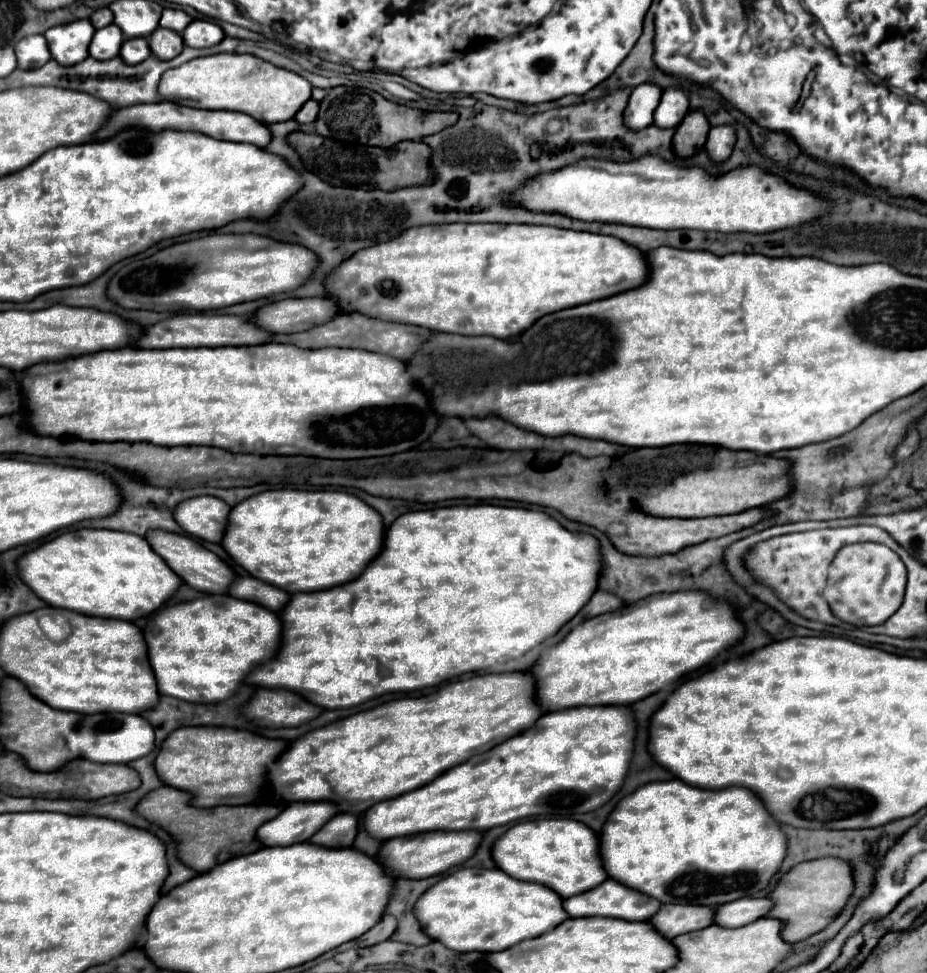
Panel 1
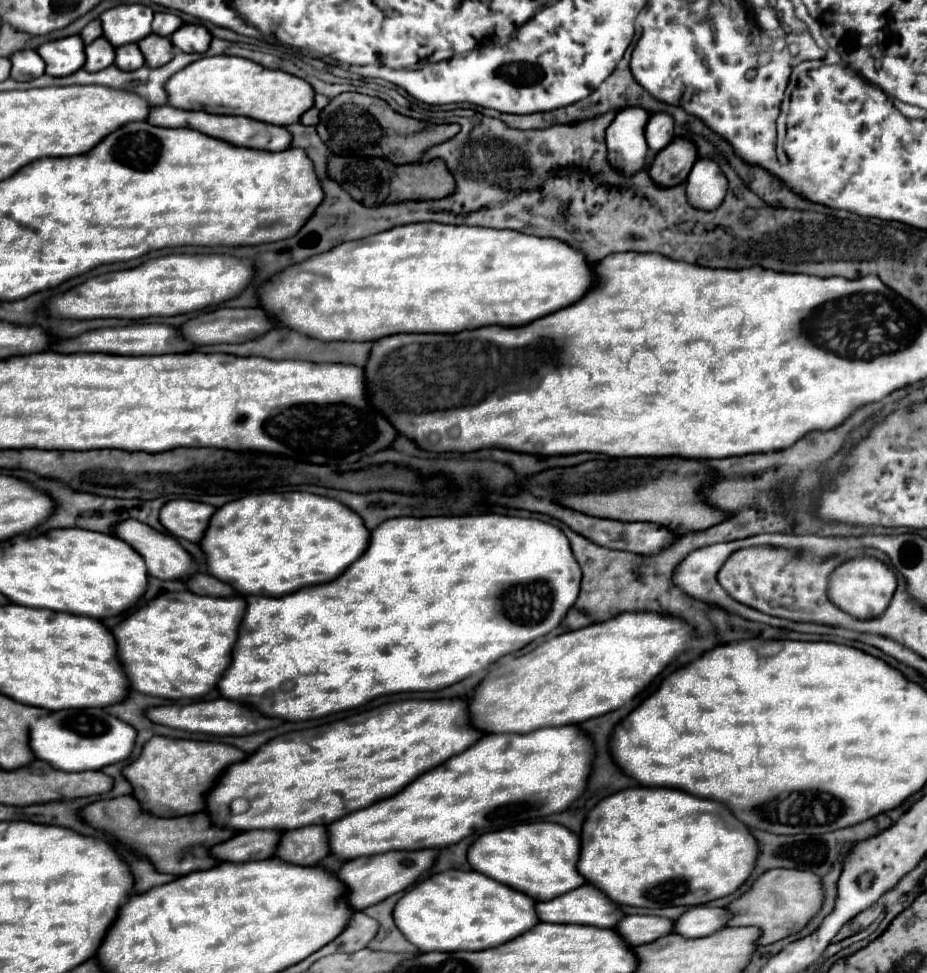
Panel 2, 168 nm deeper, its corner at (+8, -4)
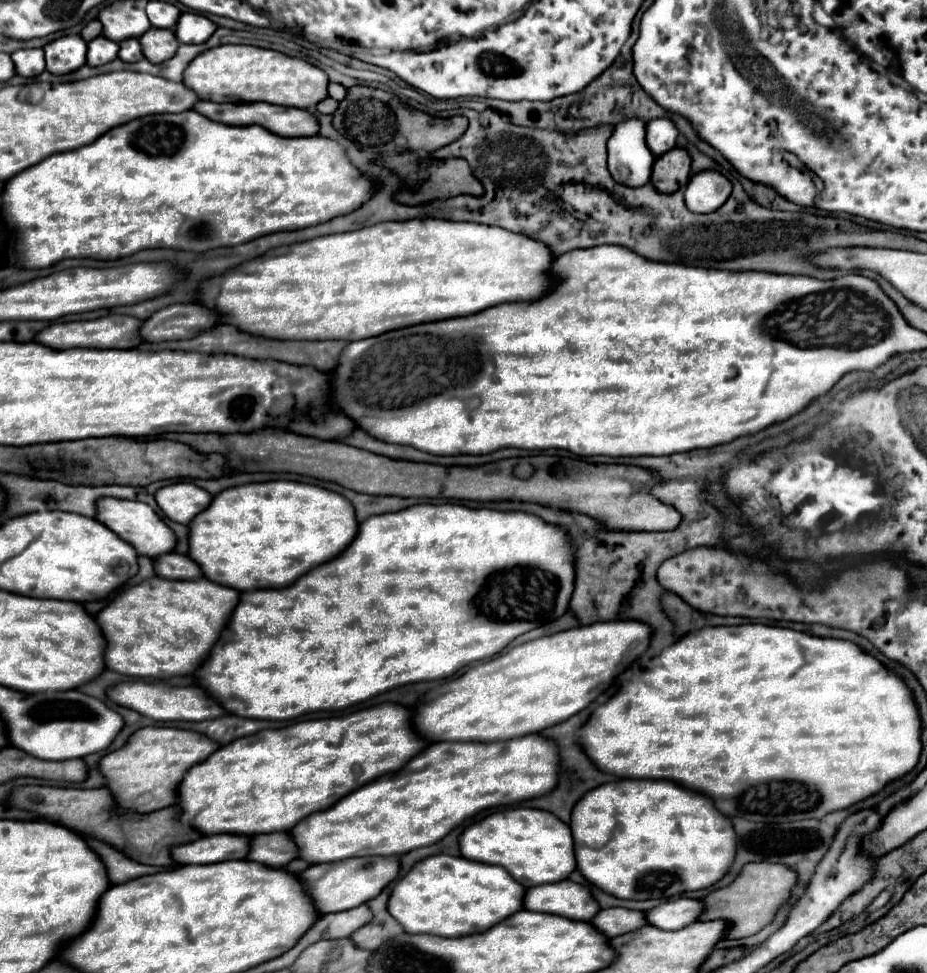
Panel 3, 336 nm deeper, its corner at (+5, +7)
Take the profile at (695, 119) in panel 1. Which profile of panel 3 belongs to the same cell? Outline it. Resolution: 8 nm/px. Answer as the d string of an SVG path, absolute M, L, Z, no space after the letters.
M681 147L667 151L665 155L661 155L661 159L655 159L653 163L651 183L661 193L673 193L685 187L689 177L691 177L691 157Z

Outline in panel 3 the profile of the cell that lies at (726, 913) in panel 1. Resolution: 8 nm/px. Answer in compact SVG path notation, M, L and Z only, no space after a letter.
M679 897L667 903L661 903L659 907L645 913L647 921L655 927L661 927L665 931L675 931L681 927L687 927L689 923L697 921L701 917L701 901L699 899L687 899Z

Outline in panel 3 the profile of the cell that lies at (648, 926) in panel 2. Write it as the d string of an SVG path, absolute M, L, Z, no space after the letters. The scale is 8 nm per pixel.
M613 907L613 909L601 909L593 921L591 921L599 931L603 931L607 937L617 937L625 935L629 931L637 931L649 921L645 921L643 911L633 911L633 909L623 909L623 907Z

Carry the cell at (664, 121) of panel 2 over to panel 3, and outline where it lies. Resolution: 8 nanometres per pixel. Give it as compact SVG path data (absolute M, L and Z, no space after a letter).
M651 119L647 123L647 147L655 157L677 145L677 127L671 119Z

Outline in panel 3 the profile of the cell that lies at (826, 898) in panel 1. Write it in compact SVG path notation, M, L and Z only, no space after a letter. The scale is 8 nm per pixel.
M747 863L731 885L727 885L725 889L717 889L703 899L705 911L699 919L725 919L729 923L727 939L743 939L755 935L773 921L779 905L789 899L795 883L797 873L789 871L789 867L781 863Z

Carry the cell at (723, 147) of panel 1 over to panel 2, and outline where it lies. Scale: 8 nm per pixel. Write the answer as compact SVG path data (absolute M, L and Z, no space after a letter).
M698 160L686 180L688 204L696 210L716 210L728 190L728 180L712 160Z

